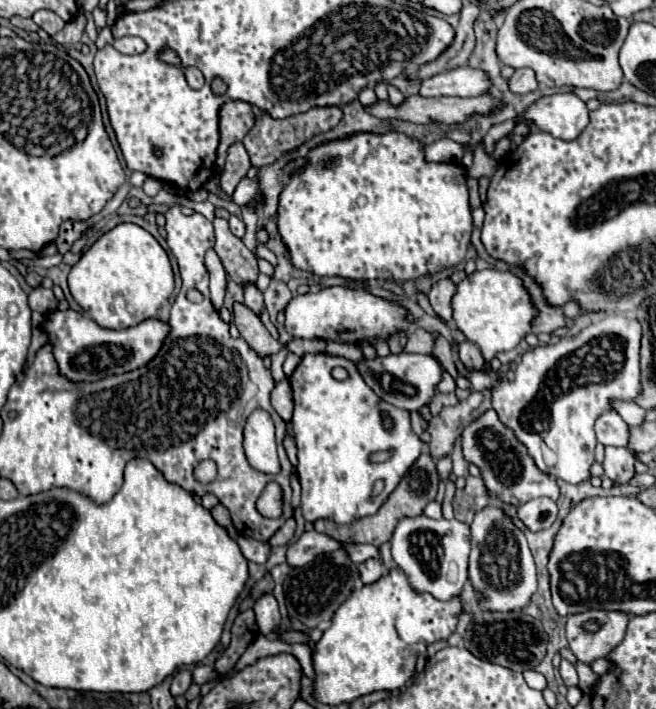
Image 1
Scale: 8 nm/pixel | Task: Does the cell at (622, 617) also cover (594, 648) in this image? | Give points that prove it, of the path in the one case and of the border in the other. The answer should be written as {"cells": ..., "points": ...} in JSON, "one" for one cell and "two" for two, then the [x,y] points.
{"cells":"one","points":[[608,632]]}

